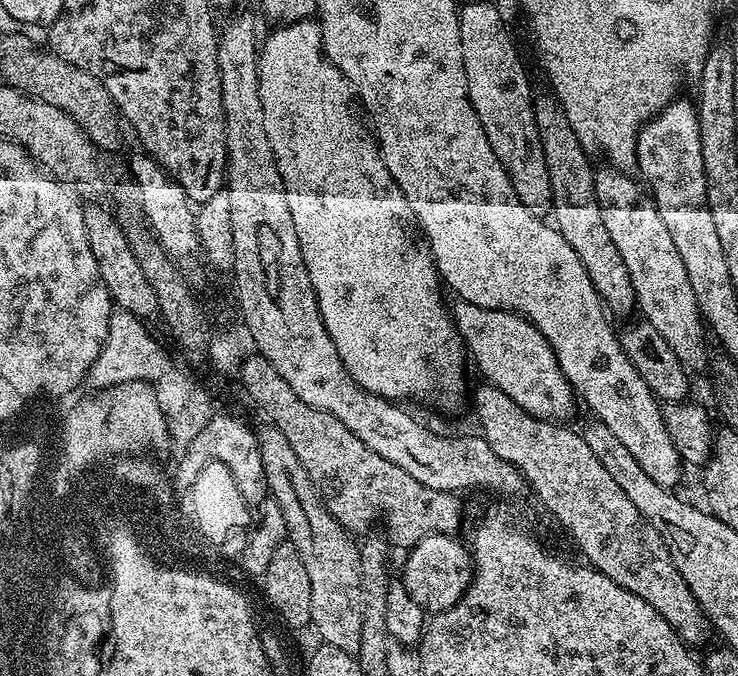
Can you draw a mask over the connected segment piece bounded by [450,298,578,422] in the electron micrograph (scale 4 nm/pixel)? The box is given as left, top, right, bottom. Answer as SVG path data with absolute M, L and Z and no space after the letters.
M459 298L454 302L450 306L452 320L485 383L502 390L511 401L517 402L522 410L534 417L562 422L573 414L578 405L575 388L562 374L553 347L540 330L516 312L503 308L490 310Z

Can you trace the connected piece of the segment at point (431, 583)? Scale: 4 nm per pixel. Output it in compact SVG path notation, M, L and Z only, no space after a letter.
M427 536L417 542L407 553L408 561L404 564L404 577L402 583L404 589L418 602L420 607L429 613L445 612L450 606L454 606L464 596L464 591L472 581L472 553L467 547L459 544L459 539L450 536Z

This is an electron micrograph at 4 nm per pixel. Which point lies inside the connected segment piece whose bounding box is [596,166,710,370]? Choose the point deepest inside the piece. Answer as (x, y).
(665, 299)

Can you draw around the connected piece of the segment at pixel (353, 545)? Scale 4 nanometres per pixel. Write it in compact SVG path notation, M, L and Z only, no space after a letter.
M267 426L258 432L258 464L263 478L267 481L267 491L281 506L282 517L285 518L287 539L297 548L306 566L307 577L310 578L310 597L312 607L311 627L320 631L320 640L334 646L338 650L359 653L362 642L362 622L364 621L364 587L360 577L360 549L357 541L326 510L323 500L312 480L306 474L302 462L298 462L298 454L294 454L294 446L274 426Z

